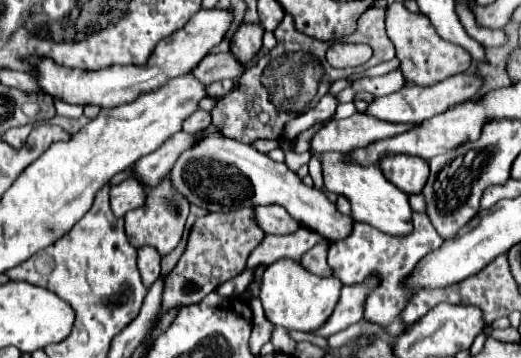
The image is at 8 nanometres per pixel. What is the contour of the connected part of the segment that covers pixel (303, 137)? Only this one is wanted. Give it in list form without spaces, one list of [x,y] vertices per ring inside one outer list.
[[[317,124],[313,127],[303,131],[297,138],[297,142],[295,144],[295,151],[297,153],[304,153],[309,151],[310,149],[310,140],[313,135],[323,126],[323,124]]]

